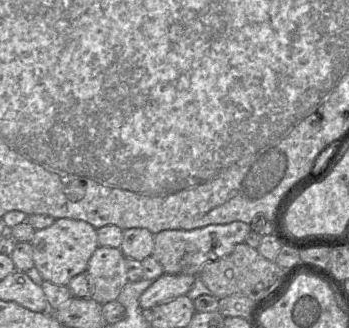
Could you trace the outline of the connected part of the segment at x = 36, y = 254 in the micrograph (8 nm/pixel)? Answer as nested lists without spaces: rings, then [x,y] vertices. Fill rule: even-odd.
[[[61,218],[42,230],[36,230],[31,240],[34,266],[45,281],[67,286],[76,275],[86,272],[89,259],[99,247],[97,229],[86,221]]]

